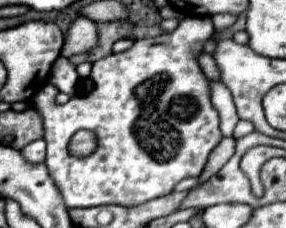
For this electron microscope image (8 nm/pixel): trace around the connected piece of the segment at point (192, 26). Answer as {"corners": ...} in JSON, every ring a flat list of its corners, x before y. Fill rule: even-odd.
{"corners":[[187,16,179,22,177,30,169,32,169,34,161,34,161,36,155,36,155,38,143,38,143,40,135,40,135,44,121,52,121,54,109,54,101,60,97,60,93,64,93,70,91,70,91,80,95,84,95,90,87,96,73,96,67,104,57,104,55,98,59,94,59,90,53,86,53,84,45,84,45,88,41,88,41,92,37,92,33,96,33,104,35,104,35,110,41,114,43,118,43,126,45,126,45,142,47,142,47,168,49,168,49,174,53,176,53,182,57,184,57,190,61,192,63,200,65,200,65,206,67,208,89,208,89,206,101,206,101,204,121,204,121,206,137,206,137,204,143,204,147,200,153,200,153,198,159,198,159,196,165,196,173,190,173,186,183,180,183,178,197,178,207,162,207,156,209,152,221,142,221,130,219,130,219,114,217,110,213,108,211,100,209,100,209,82,205,78,205,74,201,72,199,64,197,64,197,56,203,48,203,42,211,38,213,34,213,24,211,24,211,18,197,18,197,16],[77,128,83,128,83,130,91,130,95,136,97,136,97,148,93,154,89,156,73,156,69,152,69,142,73,138,73,134,77,132]]}

